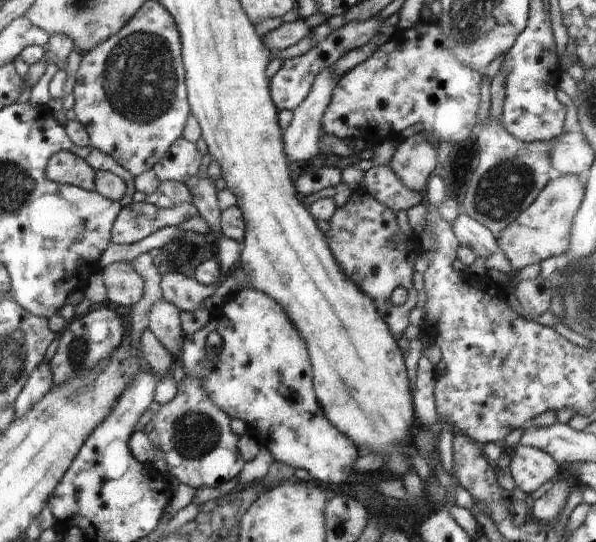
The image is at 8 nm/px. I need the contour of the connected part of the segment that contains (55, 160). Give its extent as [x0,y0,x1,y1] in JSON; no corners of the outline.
[47,150,95,191]

